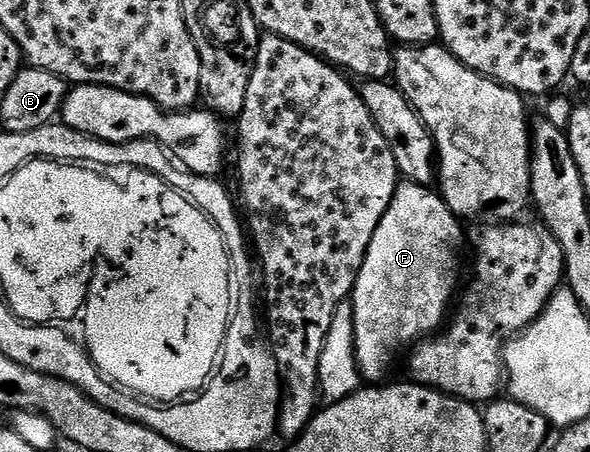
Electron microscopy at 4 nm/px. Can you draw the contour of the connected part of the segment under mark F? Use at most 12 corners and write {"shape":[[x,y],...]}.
{"shape":[[399,183],[352,293],[363,381],[437,333],[461,226]]}

